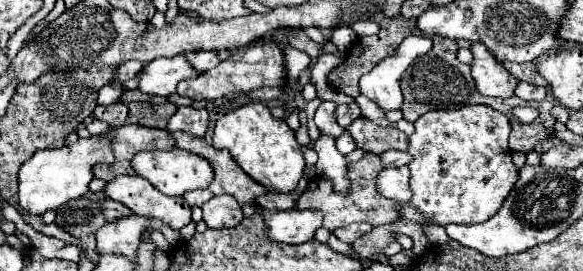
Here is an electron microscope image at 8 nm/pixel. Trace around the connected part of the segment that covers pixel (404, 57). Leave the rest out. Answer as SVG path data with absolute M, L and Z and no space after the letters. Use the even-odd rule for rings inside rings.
M410 35L398 49L394 57L384 59L370 73L360 79L360 91L370 101L374 101L384 113L392 109L402 109L402 91L400 77L404 69L422 53L432 49L432 39Z

